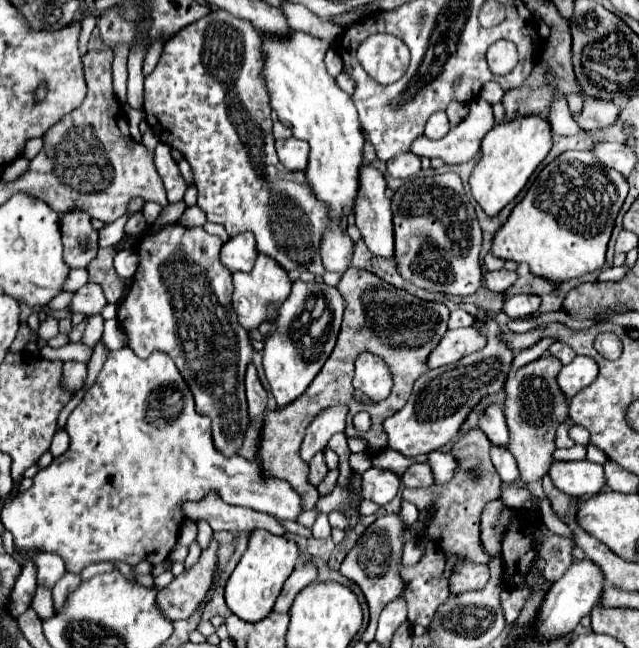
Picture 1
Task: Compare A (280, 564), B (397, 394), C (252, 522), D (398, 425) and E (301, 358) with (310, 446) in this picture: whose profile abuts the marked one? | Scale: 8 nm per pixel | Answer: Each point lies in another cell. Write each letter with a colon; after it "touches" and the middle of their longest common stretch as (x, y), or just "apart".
A: apart
B: touches (313, 418)
C: apart
D: apart
E: apart

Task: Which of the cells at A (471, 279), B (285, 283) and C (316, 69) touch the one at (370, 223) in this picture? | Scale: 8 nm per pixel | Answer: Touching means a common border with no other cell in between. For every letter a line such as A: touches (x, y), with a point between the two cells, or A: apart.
A: touches (393, 229)
B: apart
C: touches (358, 184)

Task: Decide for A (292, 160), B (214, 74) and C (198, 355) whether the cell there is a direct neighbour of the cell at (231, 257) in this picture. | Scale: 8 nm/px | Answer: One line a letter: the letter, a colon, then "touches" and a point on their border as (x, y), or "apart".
A: apart
B: touches (253, 235)
C: touches (220, 259)

